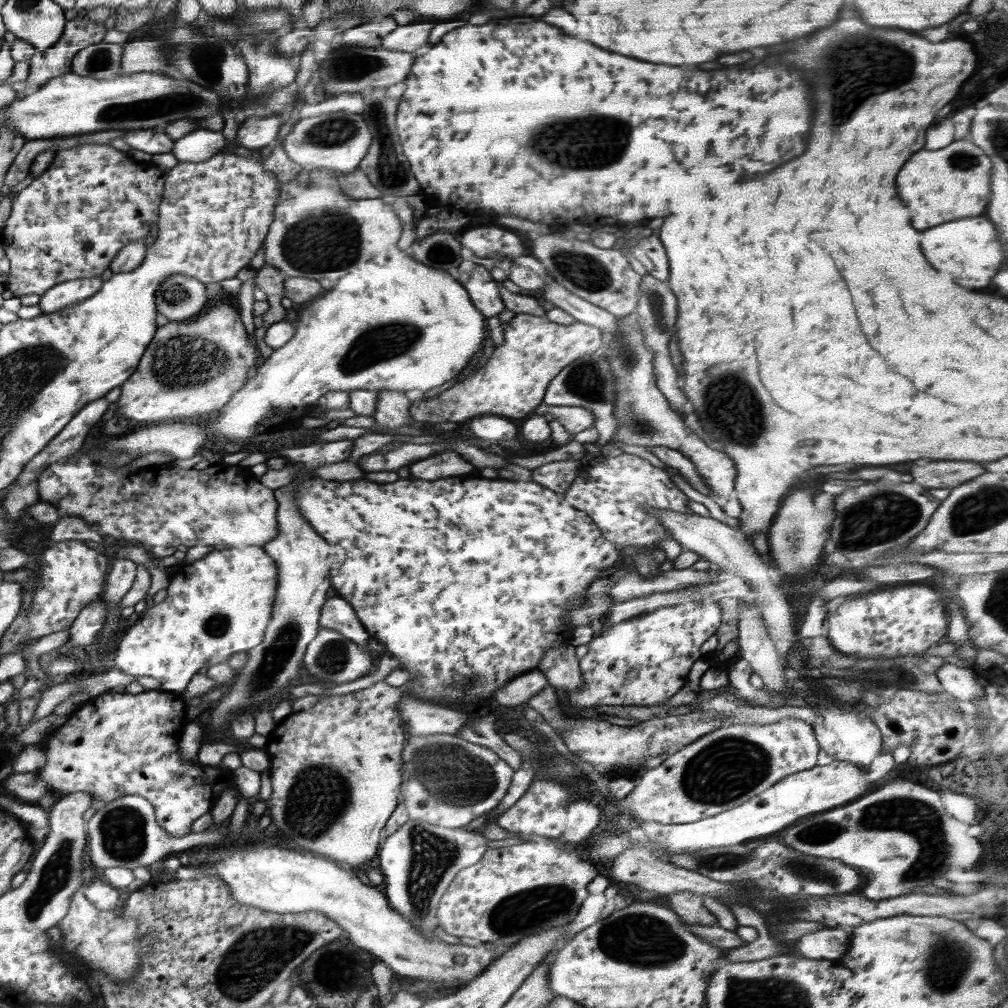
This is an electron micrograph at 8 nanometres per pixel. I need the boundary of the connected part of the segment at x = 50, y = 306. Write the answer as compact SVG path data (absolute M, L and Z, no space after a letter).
M102 276L66 281L47 290L39 300L39 307L45 314L72 306L84 298L96 294L103 285Z

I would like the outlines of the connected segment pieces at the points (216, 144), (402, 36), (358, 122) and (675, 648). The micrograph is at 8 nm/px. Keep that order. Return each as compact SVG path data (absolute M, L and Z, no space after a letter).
M194 130L184 138L174 141L171 153L179 162L202 162L215 154L224 152L227 140L221 132Z
M420 20L406 24L406 26L397 26L392 33L387 34L382 39L382 46L386 50L402 50L402 52L414 52L420 46L428 42L428 37L436 20Z
M340 110L298 120L290 134L283 140L282 146L295 164L300 164L302 167L312 164L346 174L359 168L360 161L370 148L370 142L372 142L372 134L366 128L362 116Z
M702 598L670 607L660 607L618 625L604 628L595 634L588 644L588 652L579 660L584 682L581 689L568 693L568 705L572 708L580 707L582 710L597 705L652 706L667 702L686 683L692 665L703 658L700 646L710 636L714 636L716 629L720 627L720 610L716 600Z

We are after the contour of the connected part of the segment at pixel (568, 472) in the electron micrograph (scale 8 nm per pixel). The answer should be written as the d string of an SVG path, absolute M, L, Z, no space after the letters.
M580 460L553 461L532 469L530 478L562 496L572 486L581 466Z

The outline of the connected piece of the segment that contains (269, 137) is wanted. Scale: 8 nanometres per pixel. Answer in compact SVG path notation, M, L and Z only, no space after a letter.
M278 115L260 117L260 120L246 118L236 133L235 142L244 148L267 151L277 139L282 124Z

